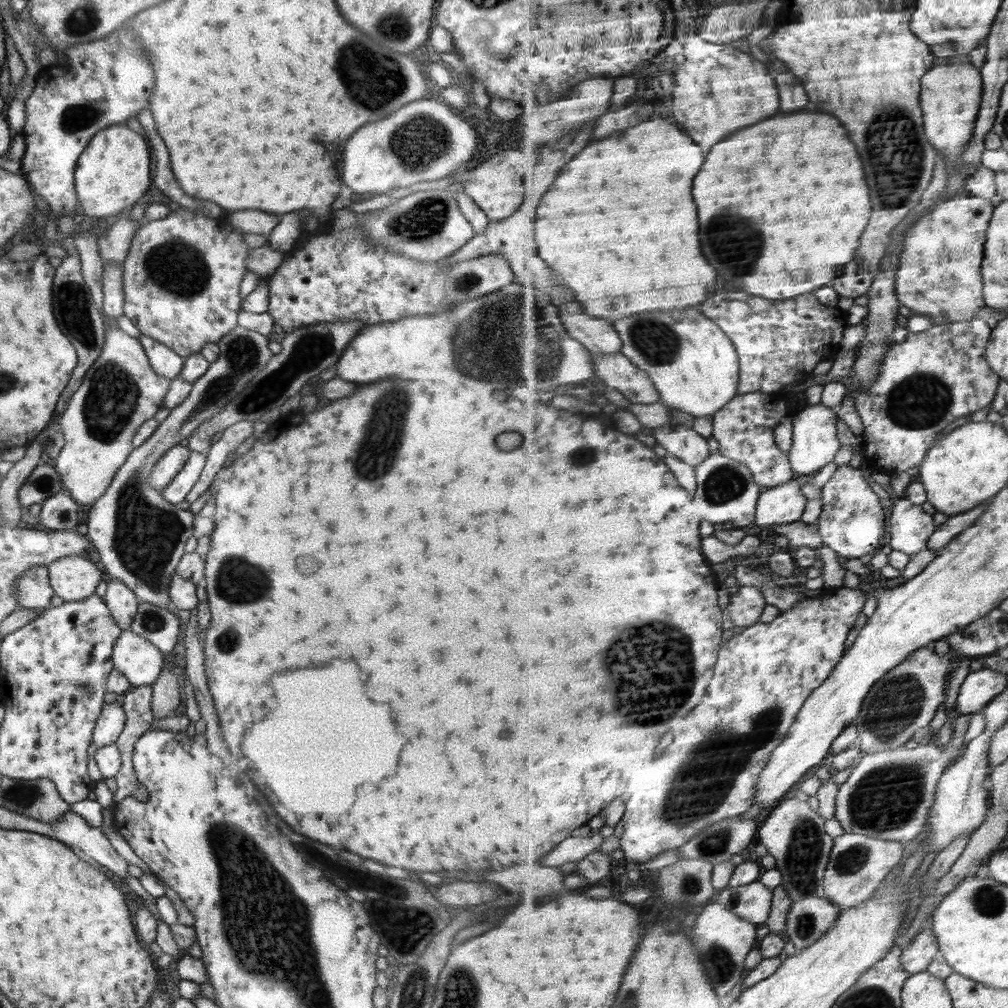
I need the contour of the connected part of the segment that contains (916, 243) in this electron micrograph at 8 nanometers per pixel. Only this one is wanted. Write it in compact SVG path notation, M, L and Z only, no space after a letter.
M963 191L940 202L926 218L922 216L905 236L897 277L901 304L914 313L928 315L936 325L970 324L986 306L982 264L996 210L989 197Z

